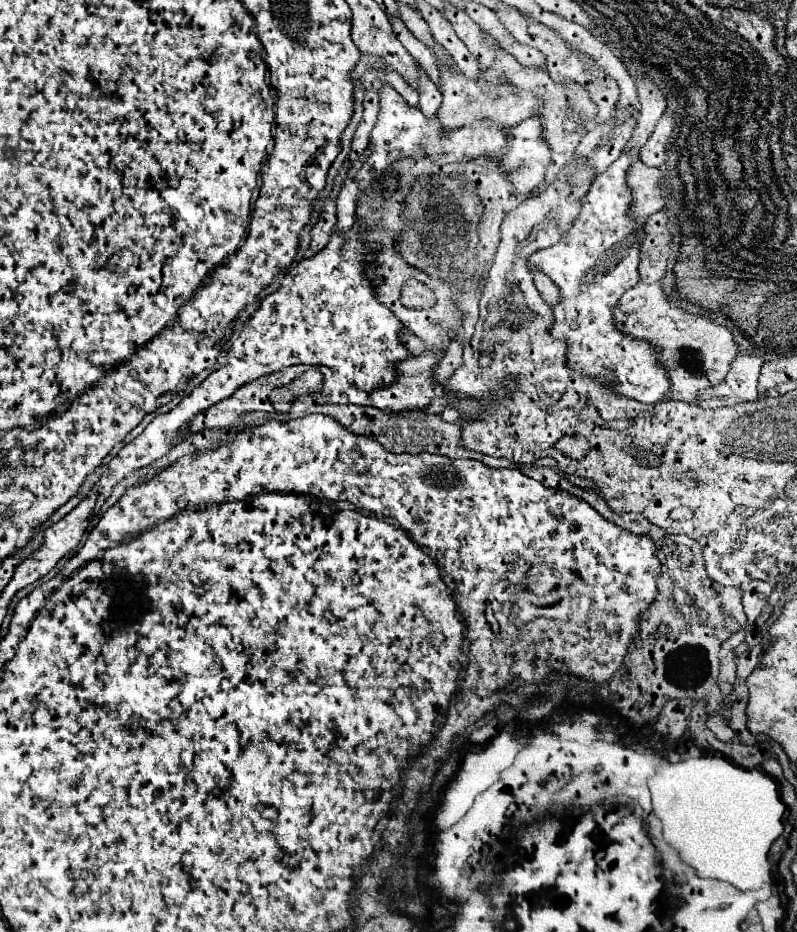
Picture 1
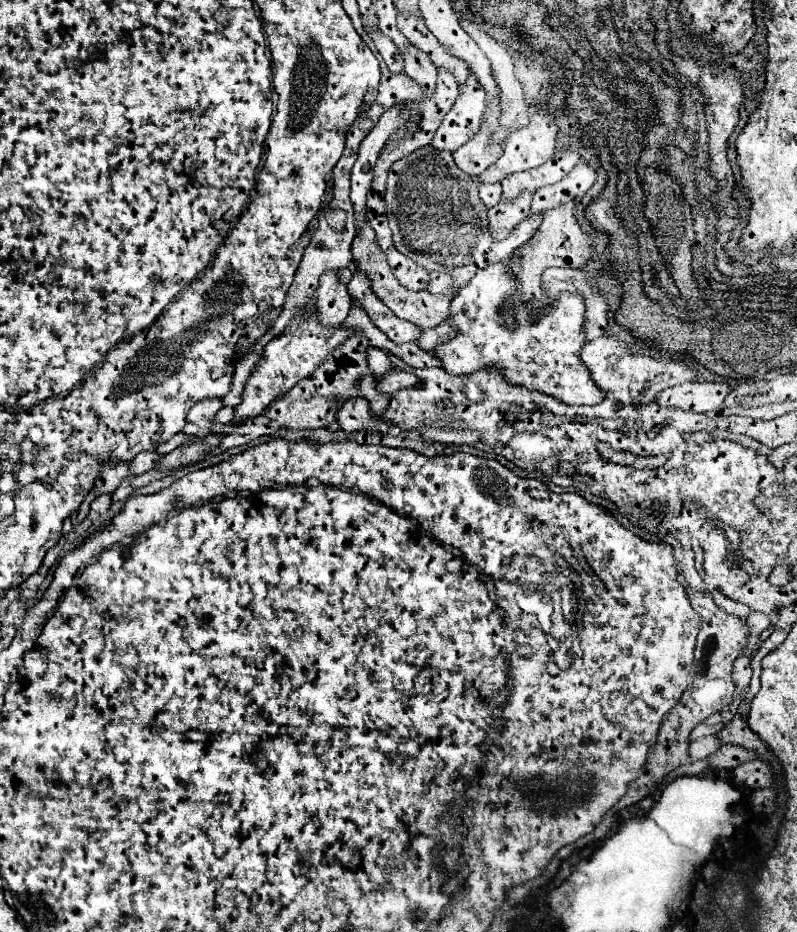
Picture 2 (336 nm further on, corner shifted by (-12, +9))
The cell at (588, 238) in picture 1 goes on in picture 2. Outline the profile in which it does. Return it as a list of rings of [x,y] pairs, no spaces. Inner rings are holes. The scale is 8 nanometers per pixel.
[[[502,260],[498,264],[492,264],[484,270],[480,270],[450,302],[450,324],[456,328],[456,336],[444,344],[438,344],[434,350],[430,350],[436,358],[442,360],[442,368],[454,376],[466,376],[474,374],[482,368],[498,368],[502,370],[502,376],[512,386],[526,386],[530,390],[554,396],[562,404],[568,406],[582,406],[582,404],[598,404],[604,398],[604,392],[596,388],[592,382],[592,376],[588,368],[580,362],[578,350],[584,346],[584,302],[578,294],[562,294],[558,302],[550,302],[544,298],[544,302],[528,304],[528,306],[516,306],[516,320],[518,326],[514,330],[506,328],[502,322],[502,316],[498,312],[500,304],[504,302],[504,294],[514,292],[514,276],[508,272],[508,262]]]

